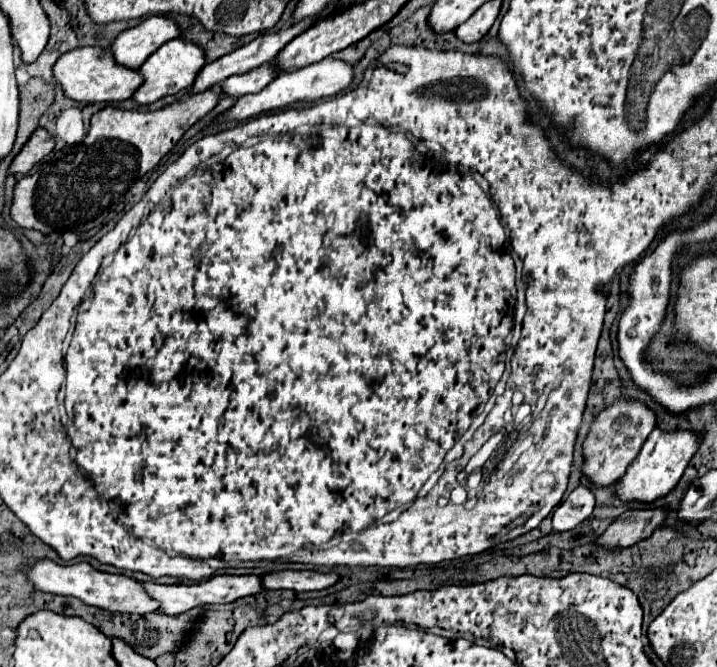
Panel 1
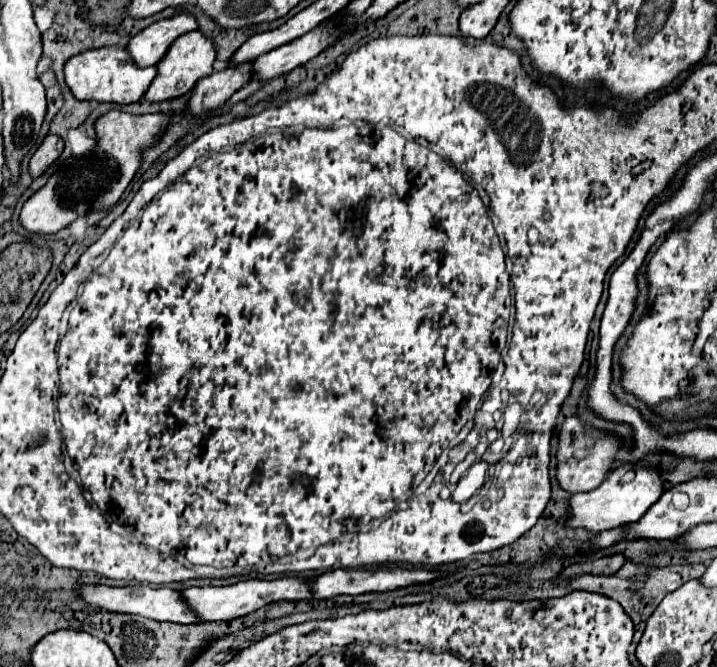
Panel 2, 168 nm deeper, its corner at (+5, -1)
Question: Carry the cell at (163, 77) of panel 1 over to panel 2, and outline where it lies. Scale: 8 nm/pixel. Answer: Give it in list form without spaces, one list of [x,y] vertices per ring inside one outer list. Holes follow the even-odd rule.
[[[200,30],[182,34],[170,46],[166,58],[156,64],[158,76],[150,84],[150,88],[146,92],[146,100],[148,102],[162,102],[162,100],[172,100],[172,98],[180,98],[180,96],[188,94],[200,78],[214,72],[214,60],[216,60],[216,48],[214,48],[212,40],[208,40]]]

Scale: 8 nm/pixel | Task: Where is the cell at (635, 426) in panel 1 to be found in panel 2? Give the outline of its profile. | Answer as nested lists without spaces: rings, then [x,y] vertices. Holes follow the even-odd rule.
[[[576,416],[566,418],[558,430],[558,452],[556,452],[556,480],[562,490],[574,494],[574,492],[590,492],[602,484],[606,478],[608,466],[612,464],[612,458],[616,452],[620,452],[622,442],[614,436],[606,436],[602,432],[590,430]]]

